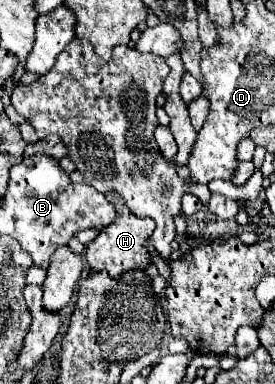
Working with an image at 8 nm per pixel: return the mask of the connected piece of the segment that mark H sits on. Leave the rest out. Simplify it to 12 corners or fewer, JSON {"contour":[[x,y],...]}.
{"contour":[[108,192],[116,220],[88,246],[92,272],[112,278],[152,264],[152,218]]}

